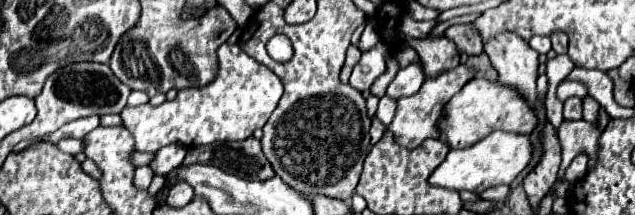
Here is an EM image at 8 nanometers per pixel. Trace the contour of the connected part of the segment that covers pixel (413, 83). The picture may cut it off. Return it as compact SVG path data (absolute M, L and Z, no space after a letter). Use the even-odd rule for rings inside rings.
M412 63L404 69L398 71L398 75L394 77L394 81L388 85L386 89L386 95L390 99L400 99L400 97L408 97L408 95L414 95L424 83L424 73L422 73L422 67L420 63Z

